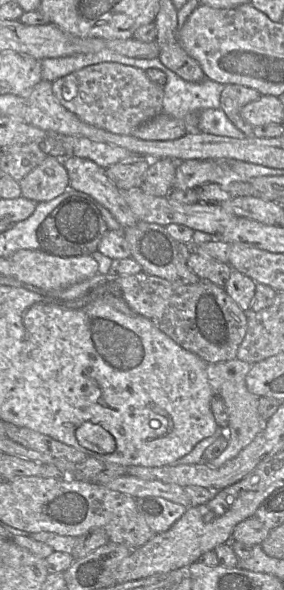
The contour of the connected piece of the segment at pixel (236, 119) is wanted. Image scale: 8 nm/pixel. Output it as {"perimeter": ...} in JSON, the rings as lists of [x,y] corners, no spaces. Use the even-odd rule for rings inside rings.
{"perimeter":[[[227,84],[221,92],[220,108],[228,119],[247,137],[254,136],[254,127],[244,121],[241,109],[261,96],[256,89],[237,84]]]}

